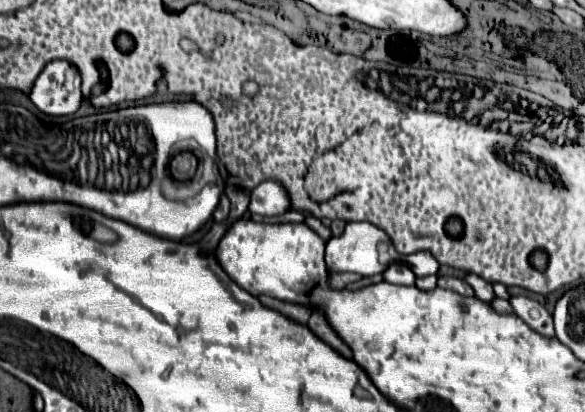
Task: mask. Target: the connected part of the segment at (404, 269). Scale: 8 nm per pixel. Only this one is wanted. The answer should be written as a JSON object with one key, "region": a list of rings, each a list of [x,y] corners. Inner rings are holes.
{"region":[[[394,262],[386,268],[384,272],[384,280],[390,284],[404,284],[404,286],[412,286],[416,280],[416,274],[410,270],[408,264],[404,262]]]}

